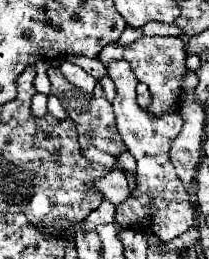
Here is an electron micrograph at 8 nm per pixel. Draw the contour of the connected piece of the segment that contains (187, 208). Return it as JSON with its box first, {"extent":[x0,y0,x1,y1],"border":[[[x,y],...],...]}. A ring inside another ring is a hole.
{"extent":[107,60,193,242],"border":[[[125,60],[109,62],[107,64],[107,76],[113,80],[117,88],[117,96],[113,100],[113,112],[117,120],[117,130],[127,146],[127,150],[133,154],[137,160],[137,186],[131,192],[131,196],[117,206],[117,224],[121,228],[141,228],[143,232],[155,234],[159,240],[169,242],[177,236],[181,236],[187,228],[193,226],[193,206],[191,206],[191,196],[183,188],[181,180],[175,174],[175,168],[169,160],[169,148],[177,134],[181,132],[183,120],[177,112],[155,118],[143,108],[139,108],[135,100],[135,86],[137,78]]]}

